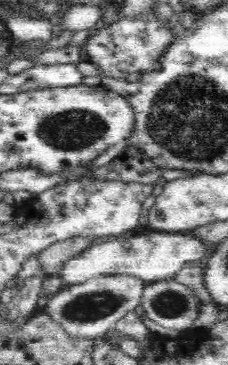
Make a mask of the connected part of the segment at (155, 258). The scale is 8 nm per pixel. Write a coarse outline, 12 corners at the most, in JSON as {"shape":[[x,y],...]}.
{"shape":[[141,229],[65,261],[67,287],[100,275],[173,278],[210,245]]}

